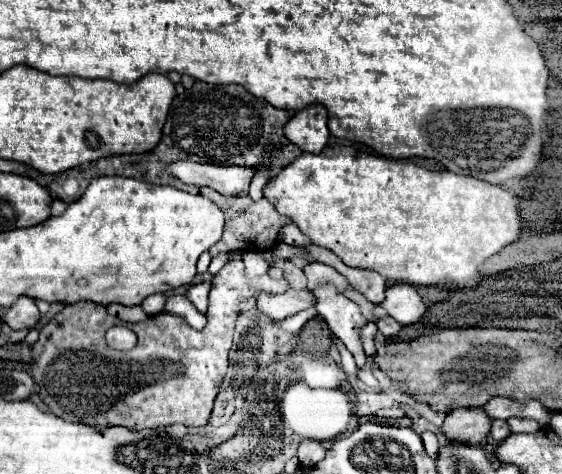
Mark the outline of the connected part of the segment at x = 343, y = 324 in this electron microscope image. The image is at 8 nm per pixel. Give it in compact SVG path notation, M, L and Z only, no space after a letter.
M318 282L312 290L312 296L318 314L328 322L328 328L334 332L334 336L340 338L354 354L357 367L362 368L366 356L358 338L358 328L366 324L366 318L362 316L360 308L340 294L332 282Z

